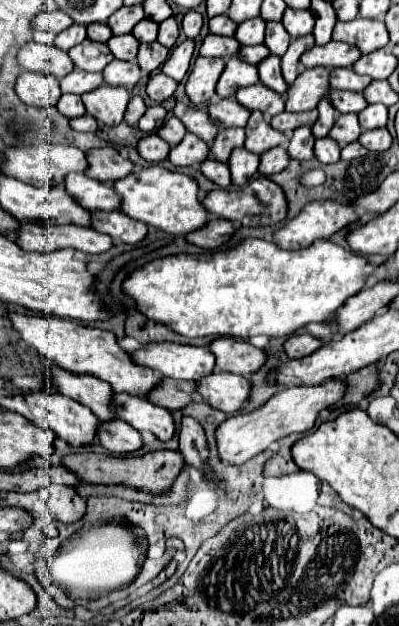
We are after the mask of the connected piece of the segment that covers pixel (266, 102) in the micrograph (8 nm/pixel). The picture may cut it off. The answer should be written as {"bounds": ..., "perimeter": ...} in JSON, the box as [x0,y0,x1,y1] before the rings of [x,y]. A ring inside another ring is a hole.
{"bounds":[236,82,284,120],"perimeter":[[[262,82],[248,88],[240,88],[236,92],[236,100],[248,110],[260,110],[266,120],[284,112],[284,98],[280,98],[280,94],[266,88]]]}

